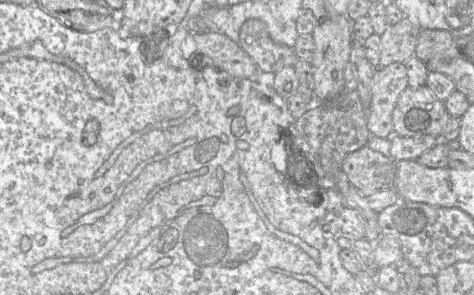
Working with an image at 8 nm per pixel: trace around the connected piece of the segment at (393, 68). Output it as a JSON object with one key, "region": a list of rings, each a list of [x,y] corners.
{"region":[[[395,62],[375,69],[372,79],[372,99],[367,110],[369,133],[380,138],[394,134],[392,114],[401,93],[408,87],[407,69]]]}

